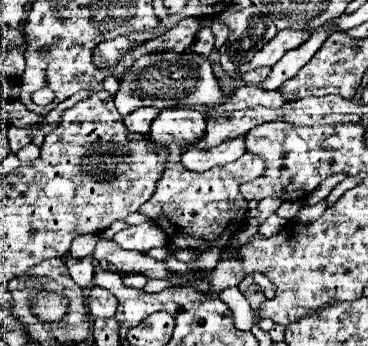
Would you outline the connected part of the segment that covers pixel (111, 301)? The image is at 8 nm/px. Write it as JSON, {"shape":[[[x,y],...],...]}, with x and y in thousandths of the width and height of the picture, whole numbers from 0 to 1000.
{"shape":[[[272,827],[245,832],[239,896],[255,919],[304,919],[315,902],[315,884],[321,884],[321,867],[288,832],[272,832]]]}

